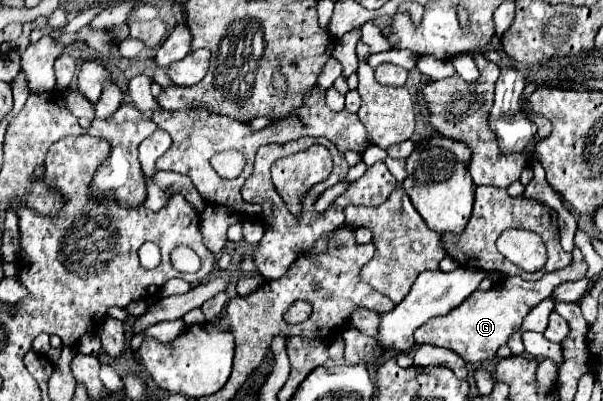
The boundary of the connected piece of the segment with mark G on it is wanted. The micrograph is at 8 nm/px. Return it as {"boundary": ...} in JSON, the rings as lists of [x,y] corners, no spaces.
{"boundary":[[[580,262],[580,264],[570,264],[564,270],[544,274],[544,278],[540,278],[536,282],[526,282],[518,276],[506,278],[488,292],[476,290],[474,296],[464,300],[456,310],[448,312],[448,316],[431,318],[414,332],[414,338],[418,344],[432,344],[432,346],[454,350],[468,364],[488,362],[496,356],[496,350],[506,344],[510,334],[520,330],[524,316],[538,302],[548,298],[558,284],[568,282],[568,280],[580,280],[584,274],[586,274],[586,262]]]}

